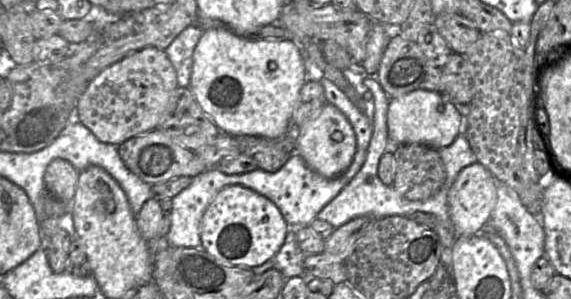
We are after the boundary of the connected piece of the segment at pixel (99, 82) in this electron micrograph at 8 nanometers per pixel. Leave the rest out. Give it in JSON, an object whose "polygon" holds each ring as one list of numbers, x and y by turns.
{"polygon":[[146,47,107,67,87,84,76,103,77,118,101,142,119,146,158,127,177,87,176,70,165,51]]}

